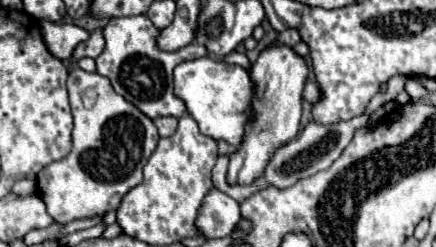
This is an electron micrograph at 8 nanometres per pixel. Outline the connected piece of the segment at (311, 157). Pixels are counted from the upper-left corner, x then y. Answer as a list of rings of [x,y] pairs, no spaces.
[[[392,77],[392,81],[388,81],[388,91],[386,91],[386,93],[376,93],[376,95],[370,99],[368,107],[364,109],[364,113],[362,113],[362,115],[356,115],[356,117],[352,117],[352,119],[348,119],[348,121],[338,121],[338,123],[332,123],[332,125],[322,125],[322,123],[316,123],[316,121],[308,123],[308,125],[304,127],[304,131],[302,131],[298,137],[294,137],[292,141],[284,143],[282,147],[278,147],[278,149],[274,151],[274,155],[270,157],[270,161],[268,161],[268,165],[266,165],[266,169],[264,169],[264,175],[260,175],[260,177],[258,177],[256,181],[252,181],[250,185],[230,185],[230,183],[226,181],[226,169],[228,169],[228,163],[230,163],[230,155],[220,155],[220,157],[218,157],[218,163],[216,163],[214,169],[212,169],[212,183],[214,183],[214,187],[220,189],[222,193],[226,193],[228,197],[236,199],[238,203],[242,203],[242,201],[246,201],[248,197],[252,197],[254,193],[258,193],[258,191],[262,191],[262,189],[266,189],[266,187],[288,189],[288,187],[292,187],[296,181],[300,181],[300,179],[304,179],[304,177],[310,177],[312,173],[318,173],[318,171],[326,169],[326,167],[332,165],[332,161],[336,161],[336,159],[340,157],[340,153],[348,147],[348,143],[352,141],[354,133],[356,133],[358,129],[366,127],[370,115],[372,115],[380,105],[384,105],[384,103],[390,101],[390,99],[394,99],[394,97],[404,89],[404,83],[406,83],[406,77]]]

